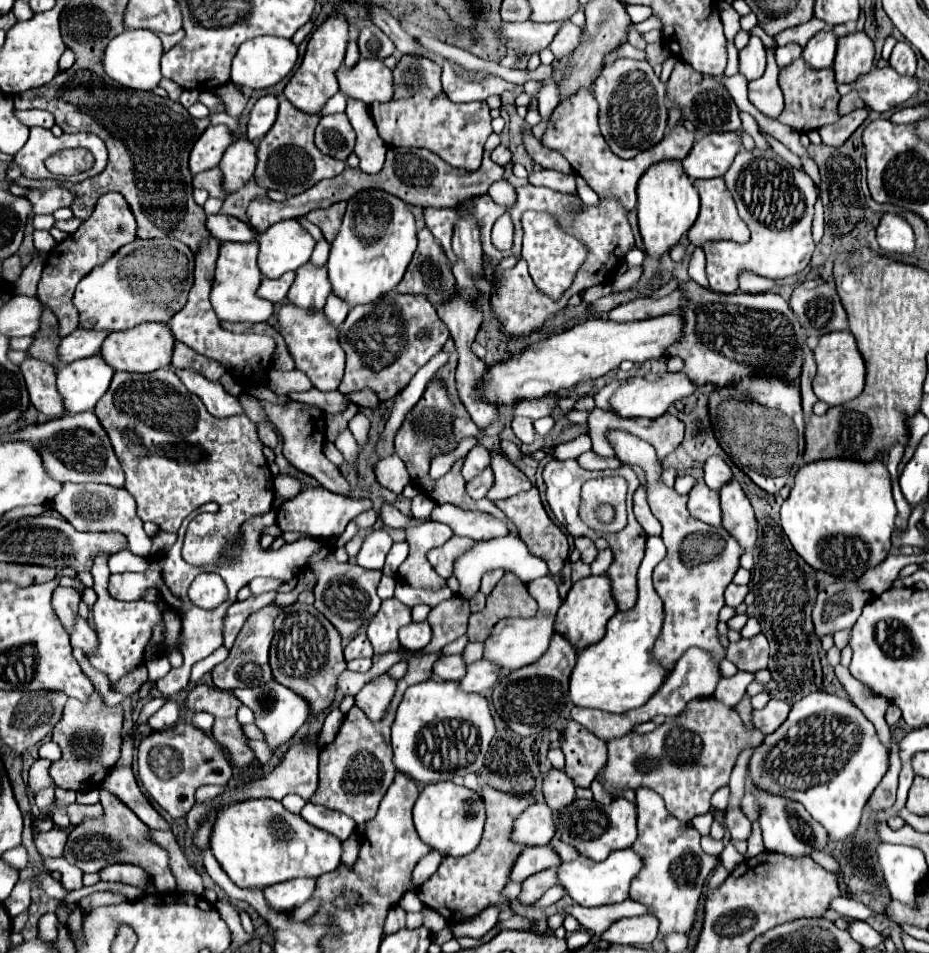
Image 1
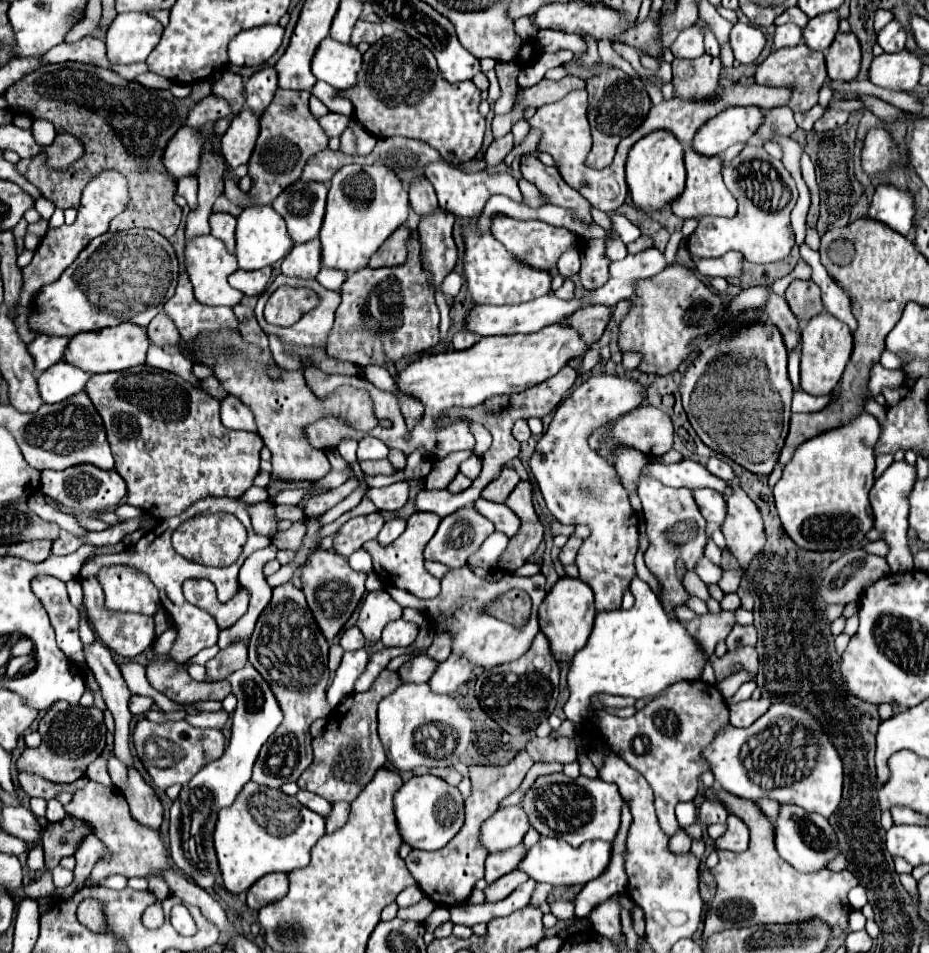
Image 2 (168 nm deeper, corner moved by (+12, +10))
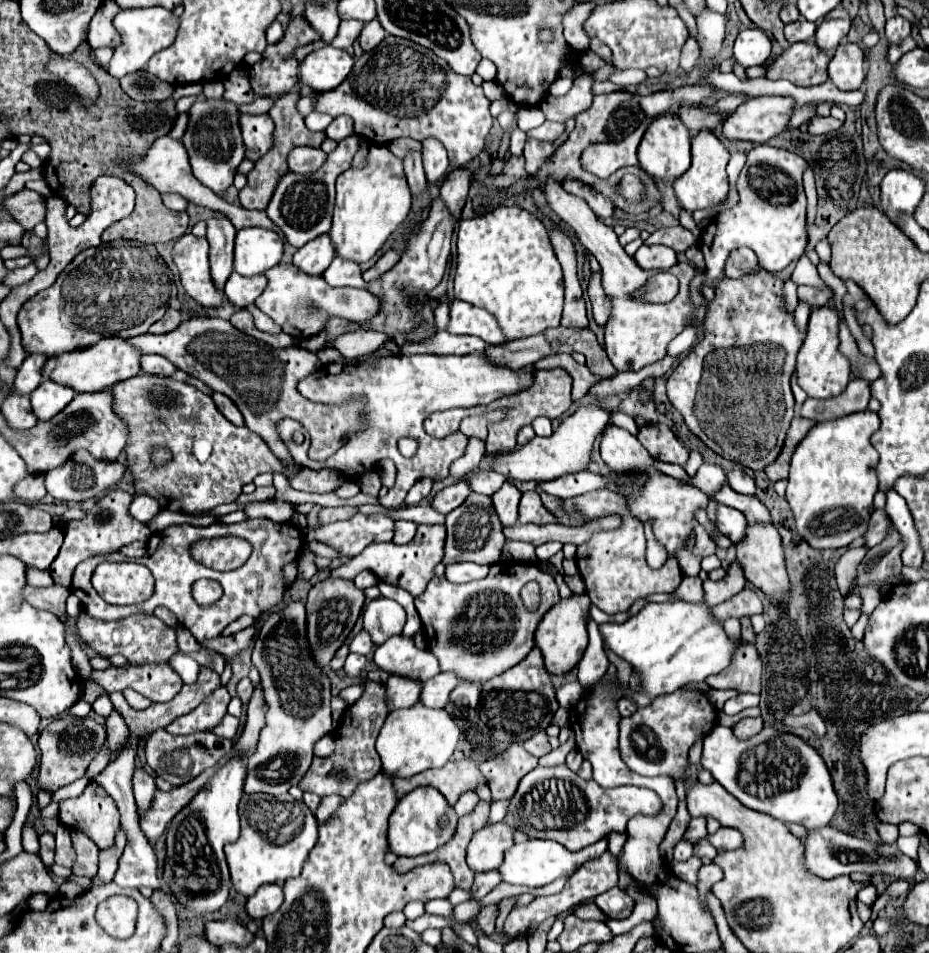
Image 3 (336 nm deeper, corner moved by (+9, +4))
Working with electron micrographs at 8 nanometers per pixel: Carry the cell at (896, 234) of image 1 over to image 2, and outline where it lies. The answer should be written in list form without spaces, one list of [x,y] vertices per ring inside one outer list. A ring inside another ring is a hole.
[[[879,185],[875,189],[867,217],[885,223],[899,235],[907,235],[913,221],[913,199],[891,185]]]

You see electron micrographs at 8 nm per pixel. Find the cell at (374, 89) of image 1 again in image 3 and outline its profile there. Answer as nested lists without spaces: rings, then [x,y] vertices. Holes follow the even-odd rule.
[[[320,47],[308,53],[300,63],[300,81],[314,91],[332,91],[336,89],[350,73],[354,57],[336,47]]]

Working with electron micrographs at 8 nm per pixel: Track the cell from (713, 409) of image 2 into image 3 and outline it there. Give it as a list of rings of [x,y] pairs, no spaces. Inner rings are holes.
[[[760,265],[738,279],[722,277],[716,285],[716,297],[708,303],[702,327],[704,337],[668,377],[668,399],[684,417],[688,429],[712,451],[752,471],[762,471],[782,451],[786,431],[794,417],[790,377],[798,349],[804,343],[804,331],[796,327],[794,315],[784,309],[784,281],[770,271],[766,273]]]

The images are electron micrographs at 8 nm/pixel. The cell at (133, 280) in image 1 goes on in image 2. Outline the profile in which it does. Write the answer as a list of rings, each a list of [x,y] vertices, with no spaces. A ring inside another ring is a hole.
[[[131,229],[131,231],[99,235],[79,253],[79,257],[73,261],[71,267],[65,269],[59,281],[55,281],[55,285],[45,285],[39,291],[39,295],[35,297],[35,313],[31,317],[31,325],[39,333],[65,335],[65,337],[73,337],[83,331],[99,331],[105,327],[119,325],[123,321],[131,321],[145,327],[159,313],[157,307],[175,295],[177,273],[179,273],[179,261],[173,245],[155,231]]]

